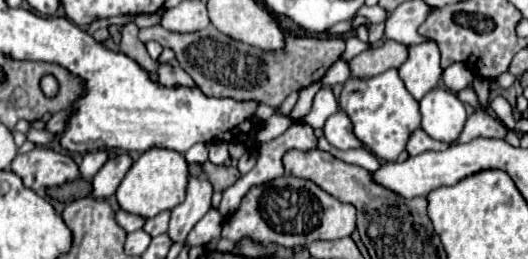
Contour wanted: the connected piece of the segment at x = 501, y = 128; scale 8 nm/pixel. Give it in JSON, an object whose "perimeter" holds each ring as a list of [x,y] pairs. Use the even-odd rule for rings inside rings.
{"perimeter":[[[477,109],[473,115],[467,117],[465,129],[461,131],[461,137],[457,137],[455,143],[465,143],[477,137],[495,137],[495,139],[505,139],[507,135],[507,127],[497,121],[495,117],[491,117],[485,109]]]}

